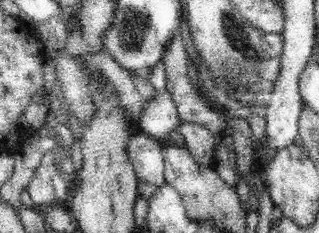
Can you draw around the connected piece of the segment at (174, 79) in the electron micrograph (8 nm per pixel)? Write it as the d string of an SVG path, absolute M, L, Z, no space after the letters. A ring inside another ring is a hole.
M176 32L164 49L161 61L166 71L165 90L174 101L182 121L204 126L213 133L224 137L224 117L212 109L200 97L188 75L188 57L182 36Z

